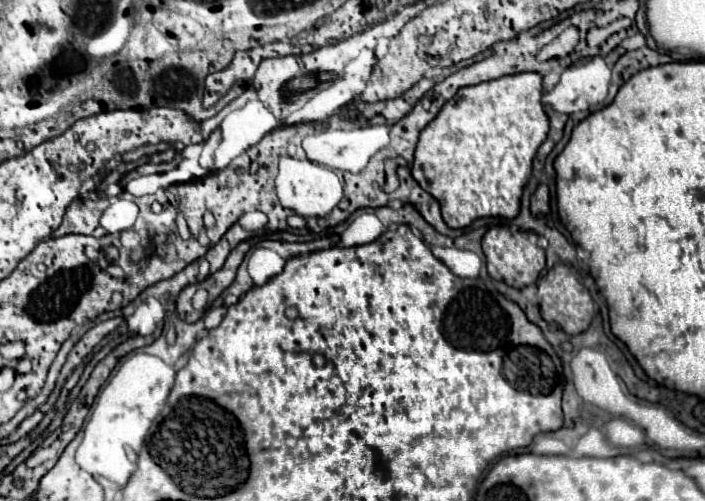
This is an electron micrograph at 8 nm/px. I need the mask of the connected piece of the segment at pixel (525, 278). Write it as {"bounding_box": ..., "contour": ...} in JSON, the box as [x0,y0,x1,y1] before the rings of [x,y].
{"bounding_box":[482,226,546,288],"contour":[[[494,226],[484,234],[482,250],[484,250],[484,256],[486,256],[488,274],[492,278],[498,278],[498,280],[506,282],[512,288],[524,288],[524,286],[534,284],[538,280],[542,268],[546,266],[544,248],[538,246],[538,234],[534,234],[534,232],[512,234],[504,226]]]}

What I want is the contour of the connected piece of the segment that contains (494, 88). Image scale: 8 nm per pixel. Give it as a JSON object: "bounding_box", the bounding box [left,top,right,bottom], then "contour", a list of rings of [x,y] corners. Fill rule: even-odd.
{"bounding_box":[412,72,550,228],"contour":[[[538,72],[510,74],[470,88],[460,88],[442,112],[420,132],[412,174],[418,184],[442,204],[444,222],[450,228],[466,228],[476,218],[512,218],[520,212],[520,198],[532,172],[532,160],[546,140],[550,118],[542,106],[542,76]]]}

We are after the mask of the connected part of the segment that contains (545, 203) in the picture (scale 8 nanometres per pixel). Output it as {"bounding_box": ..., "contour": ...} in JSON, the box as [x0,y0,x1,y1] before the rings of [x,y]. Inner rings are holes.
{"bounding_box":[530,184,550,216],"contour":[[[540,184],[531,197],[530,210],[536,216],[546,216],[550,212],[550,190],[545,184]]]}

